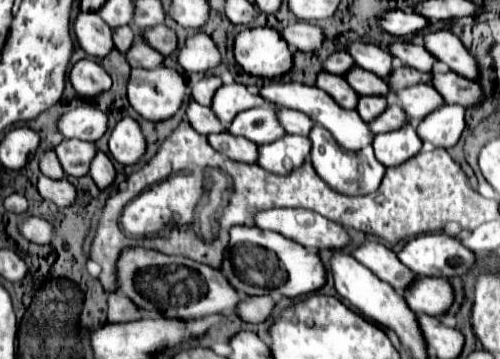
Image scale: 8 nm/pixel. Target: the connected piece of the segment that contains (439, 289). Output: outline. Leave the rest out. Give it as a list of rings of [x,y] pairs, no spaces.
[[[417,277],[403,291],[403,299],[413,313],[427,313],[439,317],[453,303],[453,289],[447,279]]]

